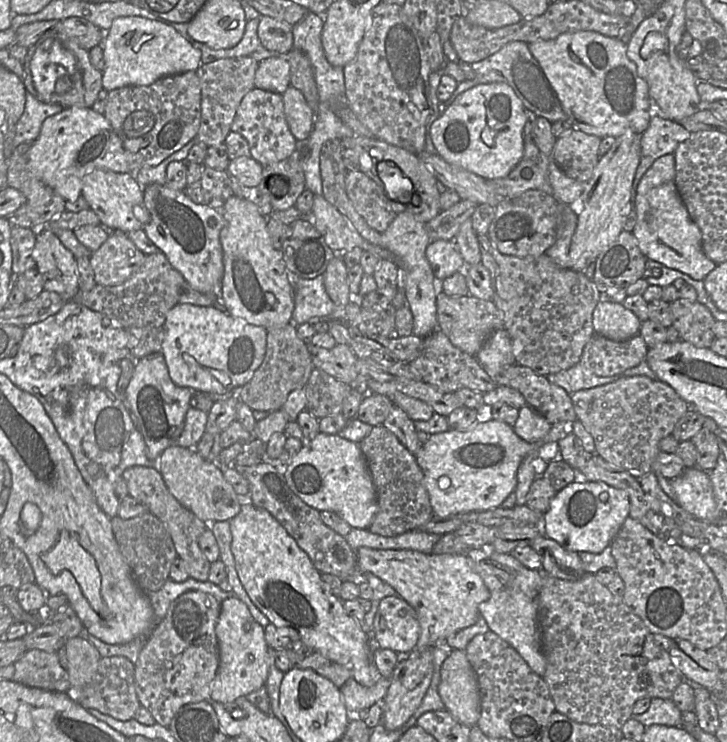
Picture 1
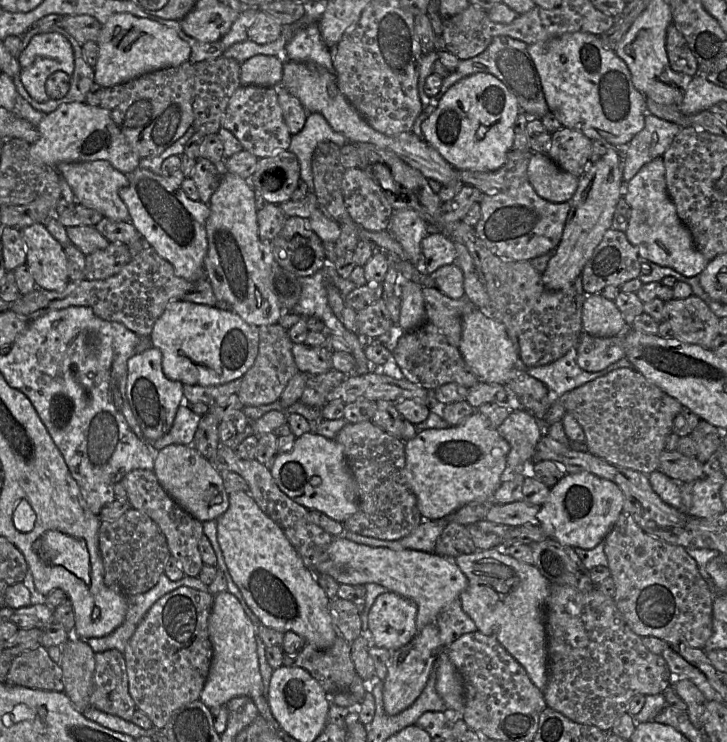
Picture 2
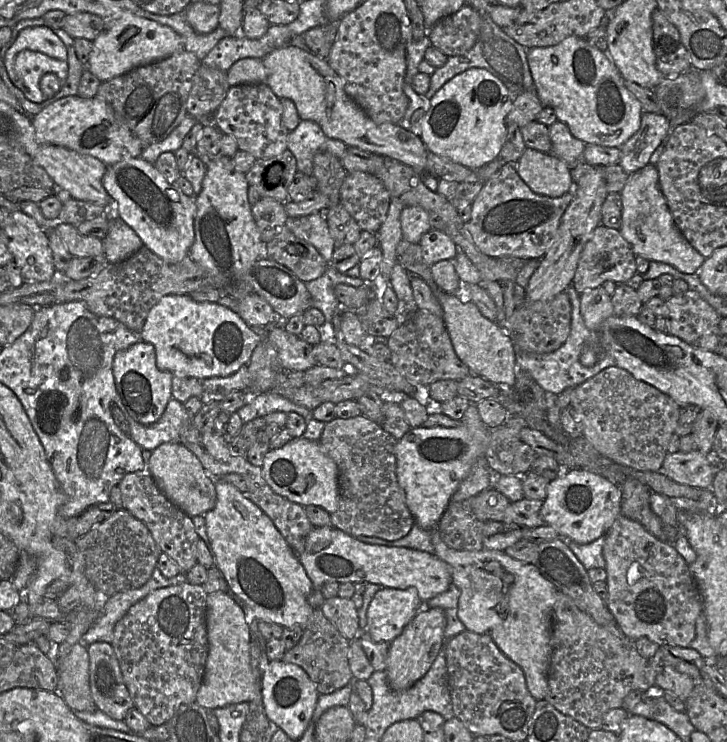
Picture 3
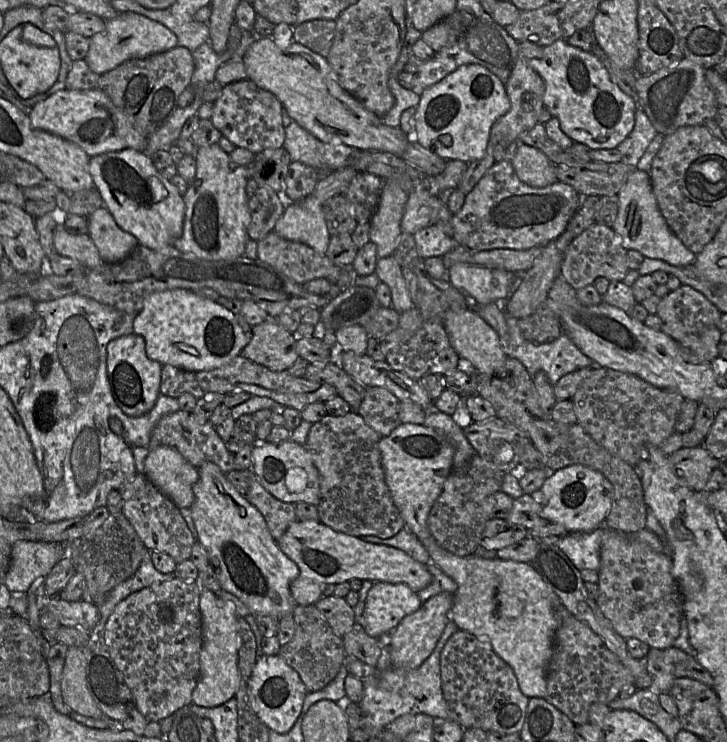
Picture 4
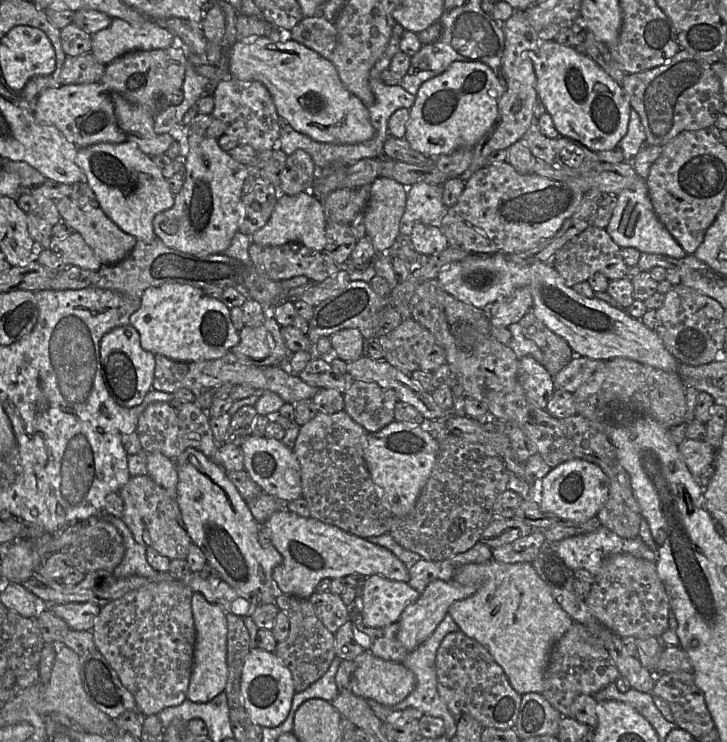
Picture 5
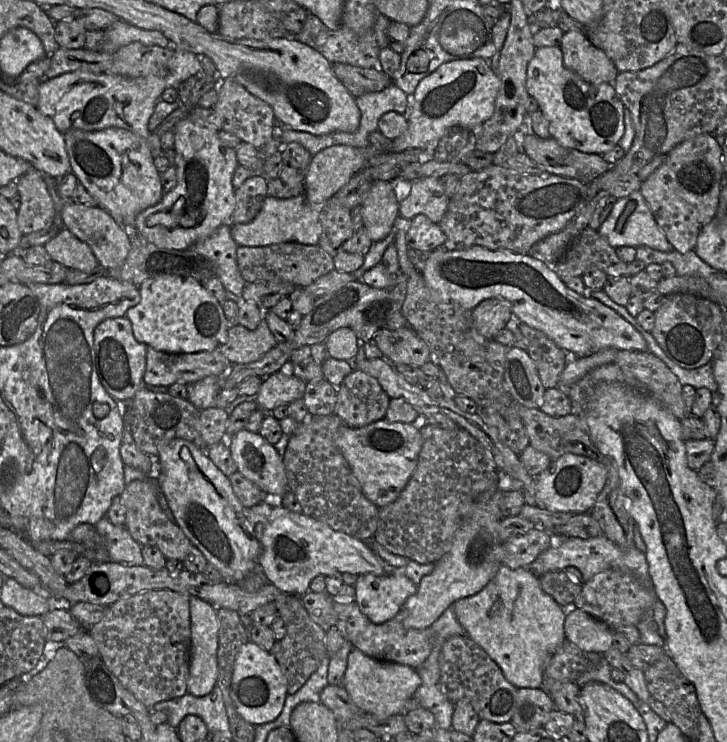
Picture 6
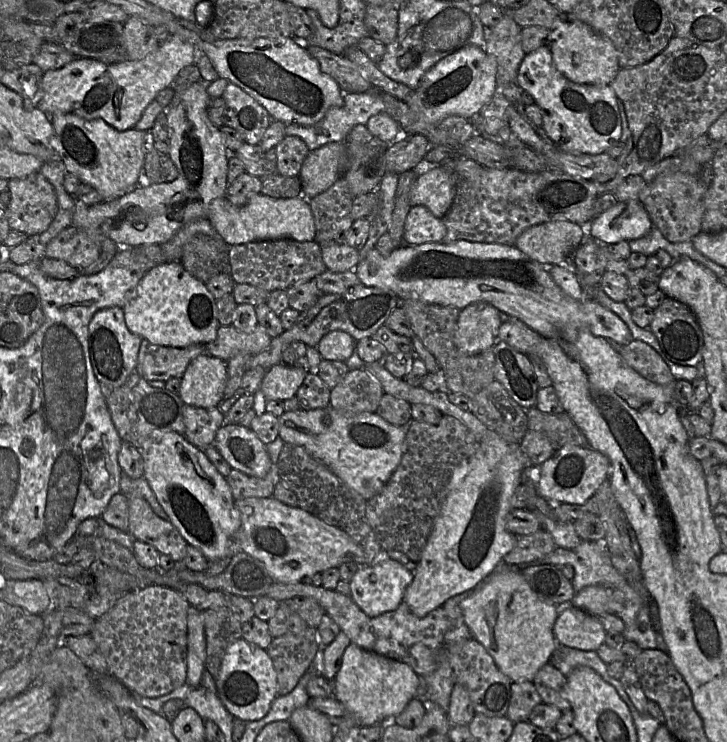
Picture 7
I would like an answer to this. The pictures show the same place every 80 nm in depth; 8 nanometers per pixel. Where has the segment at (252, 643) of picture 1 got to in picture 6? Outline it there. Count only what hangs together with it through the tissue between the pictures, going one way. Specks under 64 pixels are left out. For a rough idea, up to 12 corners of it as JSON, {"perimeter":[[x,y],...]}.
{"perimeter":[[190,596],[187,692],[202,697],[217,683],[217,609]]}

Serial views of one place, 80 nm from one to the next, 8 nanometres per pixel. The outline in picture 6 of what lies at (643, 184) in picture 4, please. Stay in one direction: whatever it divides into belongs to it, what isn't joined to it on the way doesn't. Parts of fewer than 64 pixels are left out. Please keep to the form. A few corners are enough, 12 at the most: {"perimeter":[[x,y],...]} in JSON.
{"perimeter":[[640,190],[597,229],[614,247],[674,250]]}

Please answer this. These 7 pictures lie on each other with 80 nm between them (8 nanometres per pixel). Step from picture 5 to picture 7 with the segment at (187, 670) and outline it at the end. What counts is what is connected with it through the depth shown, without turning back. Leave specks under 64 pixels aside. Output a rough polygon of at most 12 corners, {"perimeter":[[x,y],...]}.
{"perimeter":[[176,590],[125,593],[89,635],[108,673],[156,698],[187,682]]}

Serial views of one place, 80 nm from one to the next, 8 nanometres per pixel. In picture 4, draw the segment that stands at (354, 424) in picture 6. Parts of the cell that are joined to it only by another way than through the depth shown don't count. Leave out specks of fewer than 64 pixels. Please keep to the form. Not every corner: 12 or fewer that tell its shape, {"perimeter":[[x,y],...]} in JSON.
{"perimeter":[[366,387],[356,412],[385,437],[402,424],[398,398]]}

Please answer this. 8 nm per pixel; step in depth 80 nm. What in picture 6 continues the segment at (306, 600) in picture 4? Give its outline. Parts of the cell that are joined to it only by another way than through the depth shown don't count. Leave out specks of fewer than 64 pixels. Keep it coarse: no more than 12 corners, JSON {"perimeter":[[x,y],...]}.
{"perimeter":[[261,502],[244,507],[269,582],[398,569],[366,541]]}

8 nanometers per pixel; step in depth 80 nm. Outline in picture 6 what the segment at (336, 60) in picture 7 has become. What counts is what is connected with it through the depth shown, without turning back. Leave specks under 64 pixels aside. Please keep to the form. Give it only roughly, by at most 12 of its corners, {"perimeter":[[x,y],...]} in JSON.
{"perimeter":[[331,63],[355,98],[384,90],[392,78],[379,68]]}

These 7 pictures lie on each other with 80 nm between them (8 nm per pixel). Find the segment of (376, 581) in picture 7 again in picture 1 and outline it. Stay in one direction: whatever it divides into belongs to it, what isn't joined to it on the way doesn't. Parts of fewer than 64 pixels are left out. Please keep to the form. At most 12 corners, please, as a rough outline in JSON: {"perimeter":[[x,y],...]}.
{"perimeter":[[401,596],[380,601],[375,648],[407,654],[420,625]]}

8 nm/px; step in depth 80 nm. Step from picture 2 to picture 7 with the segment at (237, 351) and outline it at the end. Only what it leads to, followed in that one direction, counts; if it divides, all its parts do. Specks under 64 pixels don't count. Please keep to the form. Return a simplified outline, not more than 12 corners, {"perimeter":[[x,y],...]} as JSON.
{"perimeter":[[178,261],[147,271],[122,309],[160,346],[207,344],[216,299]]}

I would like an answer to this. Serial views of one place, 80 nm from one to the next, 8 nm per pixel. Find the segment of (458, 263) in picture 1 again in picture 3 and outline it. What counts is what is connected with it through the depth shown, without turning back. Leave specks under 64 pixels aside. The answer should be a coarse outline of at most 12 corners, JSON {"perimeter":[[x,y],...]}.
{"perimeter":[[436,229],[424,233],[419,245],[428,267],[453,260],[455,242]]}

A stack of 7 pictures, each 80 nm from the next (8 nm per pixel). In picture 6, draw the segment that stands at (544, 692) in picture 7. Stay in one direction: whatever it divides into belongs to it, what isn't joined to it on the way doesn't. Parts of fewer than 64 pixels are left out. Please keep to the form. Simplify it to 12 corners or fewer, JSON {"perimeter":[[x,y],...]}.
{"perimeter":[[547,681],[541,688],[555,708],[583,721],[575,682]]}

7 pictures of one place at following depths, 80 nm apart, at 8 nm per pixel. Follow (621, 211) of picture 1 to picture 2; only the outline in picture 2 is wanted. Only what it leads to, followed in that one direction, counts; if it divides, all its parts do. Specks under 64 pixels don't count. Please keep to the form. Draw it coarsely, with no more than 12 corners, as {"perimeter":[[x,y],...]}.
{"perimeter":[[623,149],[589,164],[542,273],[548,291],[581,276],[623,197]]}

